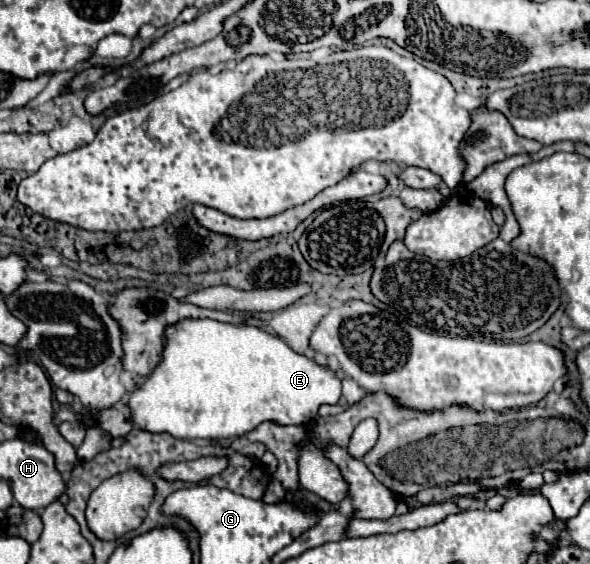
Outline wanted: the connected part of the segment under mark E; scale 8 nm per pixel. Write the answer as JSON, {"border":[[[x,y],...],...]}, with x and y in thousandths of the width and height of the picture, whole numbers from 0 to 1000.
{"border":[[[308,567],[281,585],[275,642],[251,667],[244,684],[224,695],[224,748],[251,766],[285,766],[298,777],[397,777],[420,770],[447,745],[471,752],[522,755],[539,734],[542,716],[573,716],[576,674],[556,652],[502,628],[481,603],[434,582],[397,578],[366,567]]]}

